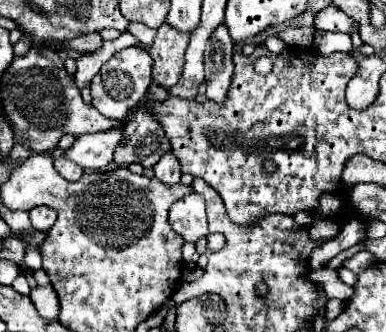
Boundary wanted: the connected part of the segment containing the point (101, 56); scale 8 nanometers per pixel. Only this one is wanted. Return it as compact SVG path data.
M124 32L118 40L114 40L114 42L106 40L100 50L90 52L90 54L78 58L78 70L76 70L76 74L74 74L76 86L78 86L80 90L82 90L84 86L88 86L90 80L94 78L94 74L100 70L100 66L102 66L114 52L118 52L118 50L122 50L122 48L126 48L126 46L136 46L136 44L138 44L138 40L136 40L132 34Z

